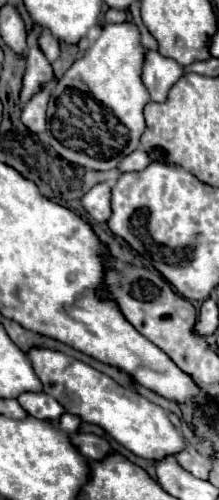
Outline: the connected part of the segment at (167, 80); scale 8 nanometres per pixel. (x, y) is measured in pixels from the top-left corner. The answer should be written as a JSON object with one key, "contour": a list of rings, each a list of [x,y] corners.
{"contour":[[[146,50],[142,66],[142,82],[154,102],[164,102],[170,86],[184,74],[182,66],[170,58],[164,58],[156,50]]]}

